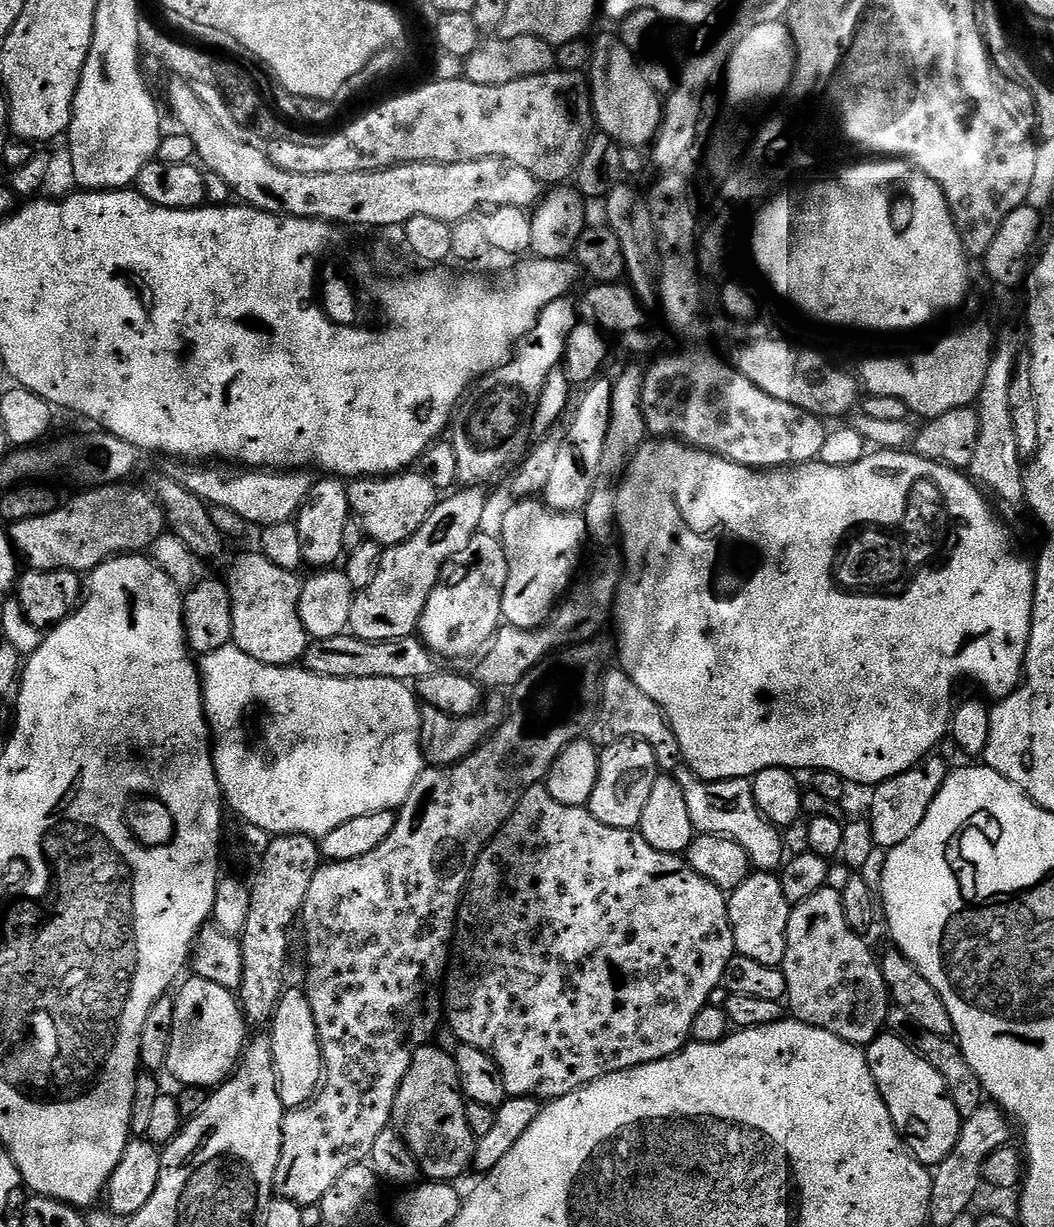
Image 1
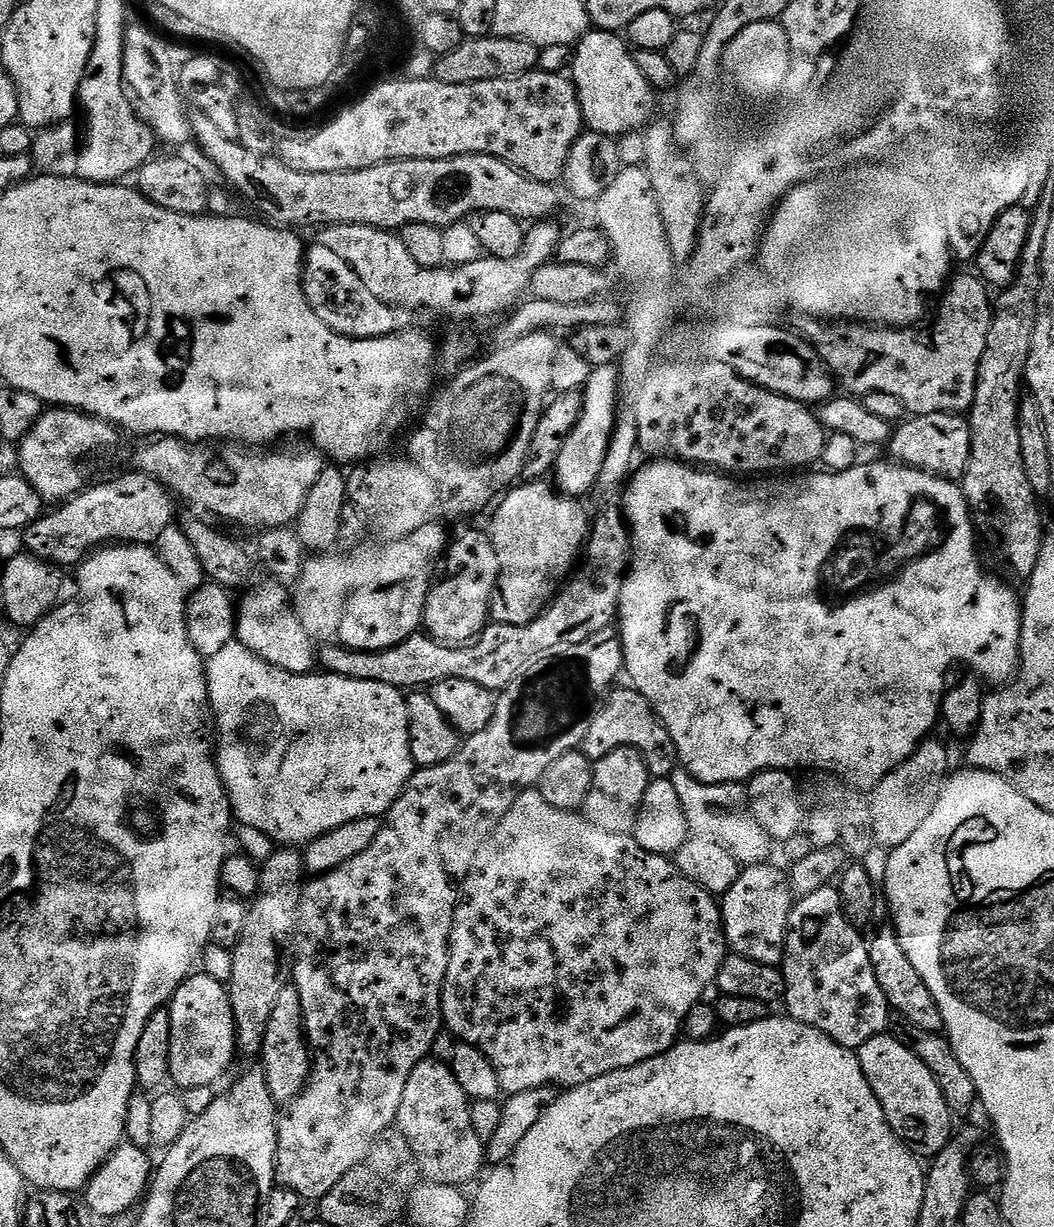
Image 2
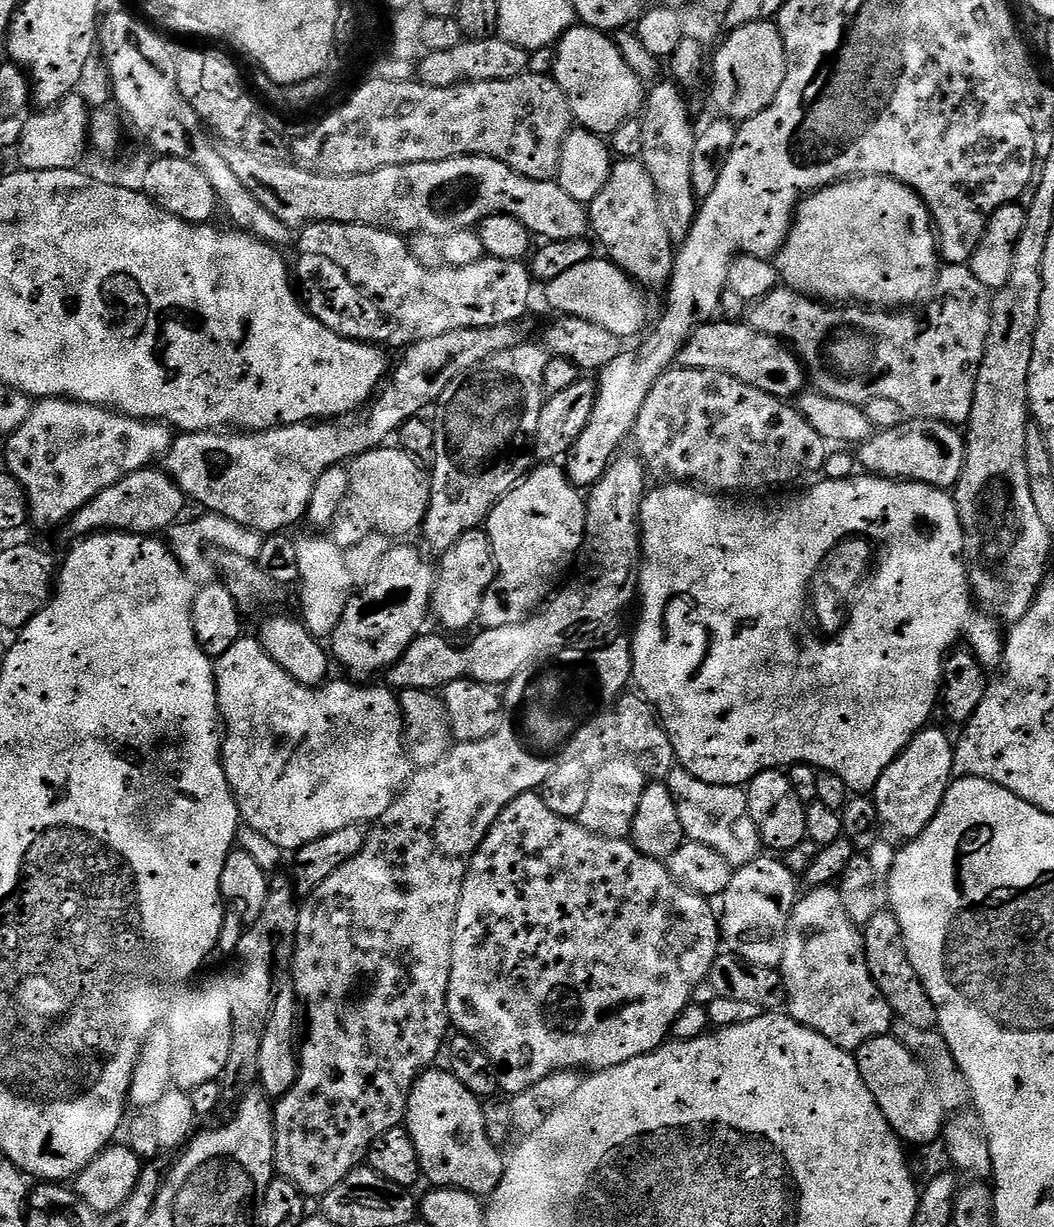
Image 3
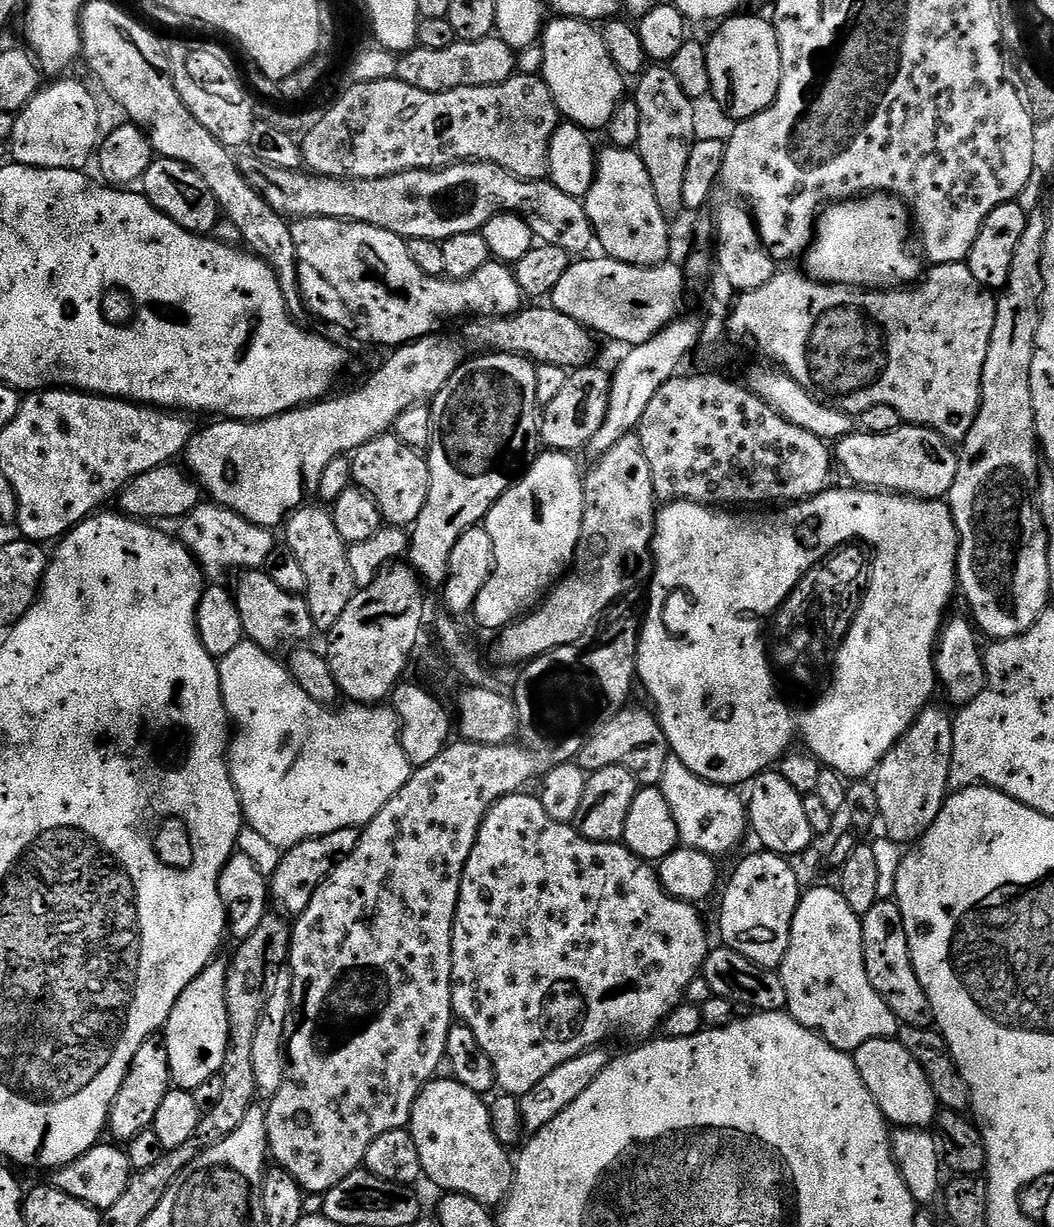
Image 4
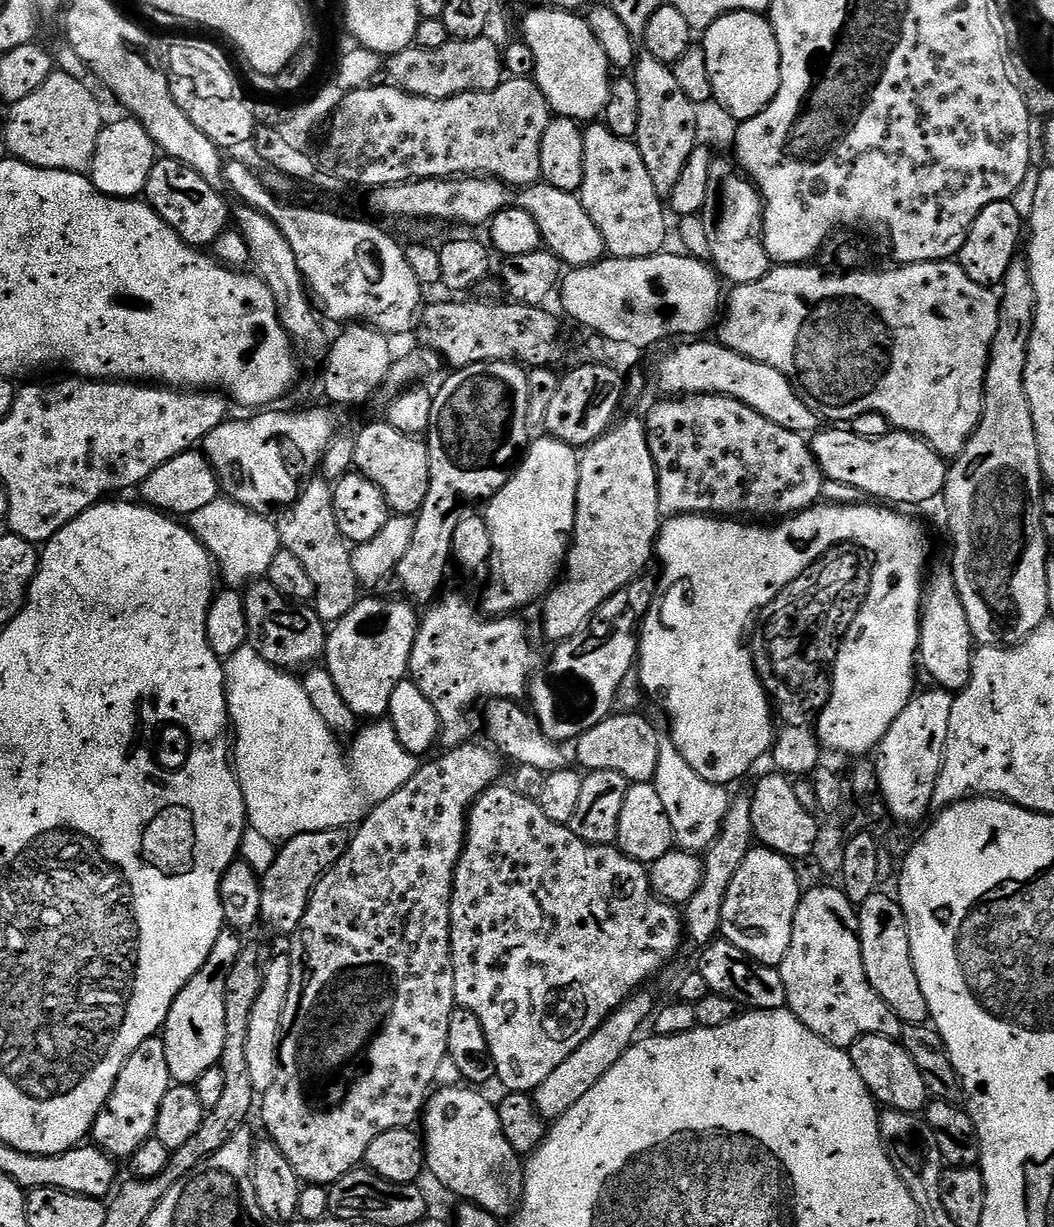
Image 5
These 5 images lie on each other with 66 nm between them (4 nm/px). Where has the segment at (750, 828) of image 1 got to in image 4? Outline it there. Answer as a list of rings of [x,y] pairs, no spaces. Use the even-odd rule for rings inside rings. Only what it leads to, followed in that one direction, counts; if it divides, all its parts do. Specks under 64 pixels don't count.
[[[669,755],[658,785],[670,802],[670,814],[678,822],[680,843],[685,848],[702,850],[713,858],[721,858],[749,831],[748,809],[743,795],[735,787],[715,784],[691,772],[677,756]]]

